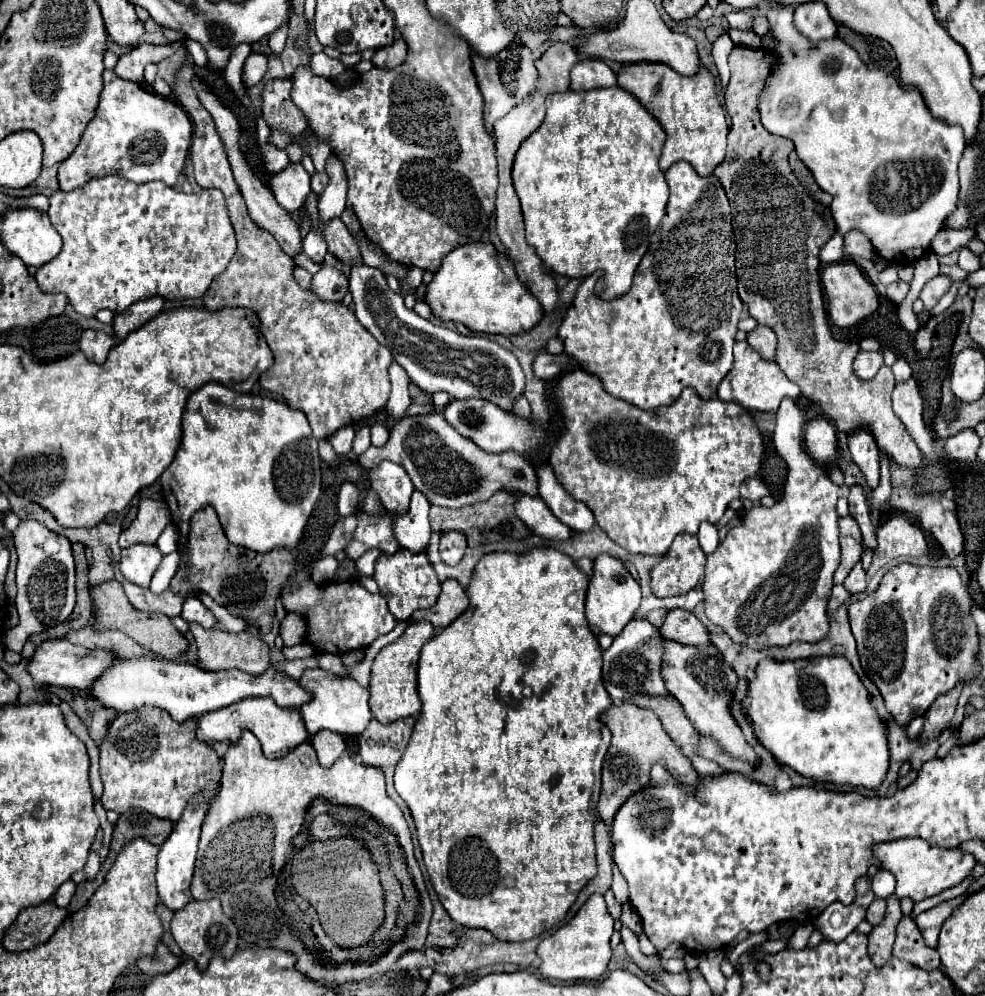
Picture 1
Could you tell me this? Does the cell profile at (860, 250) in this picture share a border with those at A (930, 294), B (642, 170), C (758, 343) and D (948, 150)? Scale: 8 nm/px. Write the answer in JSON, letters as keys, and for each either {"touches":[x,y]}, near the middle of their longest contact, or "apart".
{"A":"apart","B":"apart","C":"apart","D":{"touches":[866,237]}}

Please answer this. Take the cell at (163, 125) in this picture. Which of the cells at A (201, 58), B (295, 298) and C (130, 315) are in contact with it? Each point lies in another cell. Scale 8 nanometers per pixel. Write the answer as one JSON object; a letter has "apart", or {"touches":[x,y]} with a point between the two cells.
{"A":"apart","B":{"touches":[190,121]},"C":"apart"}

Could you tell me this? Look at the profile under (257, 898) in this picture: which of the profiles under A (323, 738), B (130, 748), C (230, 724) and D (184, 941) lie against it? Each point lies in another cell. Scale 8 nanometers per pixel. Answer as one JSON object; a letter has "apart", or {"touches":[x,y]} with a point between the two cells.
{"A":{"touches":[318,758]},"B":{"touches":[220,778]},"C":{"touches":[261,747]},"D":{"touches":[227,915]}}

